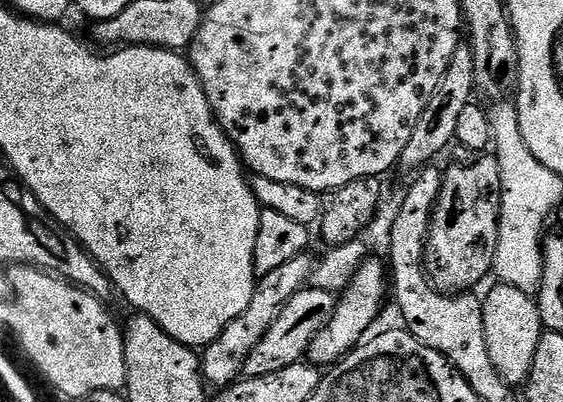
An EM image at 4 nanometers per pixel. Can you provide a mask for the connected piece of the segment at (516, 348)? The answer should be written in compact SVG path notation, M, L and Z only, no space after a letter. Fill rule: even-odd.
M496 282L494 286L495 288L488 295L482 296L485 345L489 345L489 357L493 365L497 365L497 373L501 373L501 377L505 377L507 383L523 385L526 384L529 373L533 369L533 359L537 357L537 345L545 330L543 319L539 316L539 305L526 291L501 282Z

